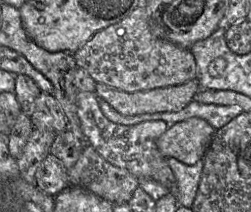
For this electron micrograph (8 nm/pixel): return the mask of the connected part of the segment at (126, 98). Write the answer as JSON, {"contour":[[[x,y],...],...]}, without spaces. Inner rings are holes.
{"contour":[[[197,78],[180,85],[125,92],[97,83],[94,94],[124,116],[177,112],[187,106],[199,89]]]}

